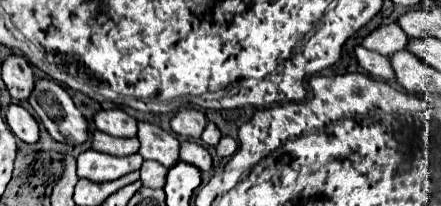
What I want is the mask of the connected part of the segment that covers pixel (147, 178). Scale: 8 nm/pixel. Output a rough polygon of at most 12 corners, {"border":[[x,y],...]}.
{"border":[[146,160],[140,182],[146,188],[164,188],[164,166]]}

